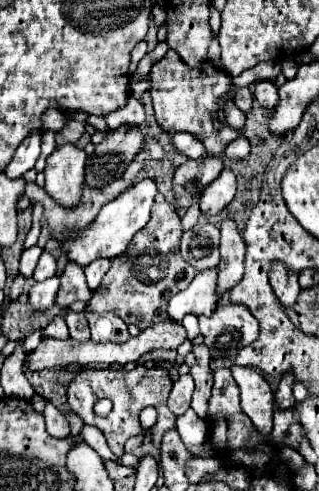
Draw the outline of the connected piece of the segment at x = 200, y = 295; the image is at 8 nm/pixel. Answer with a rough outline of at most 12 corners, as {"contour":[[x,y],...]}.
{"contour":[[217,270],[197,274],[167,306],[169,320],[211,316]]}

